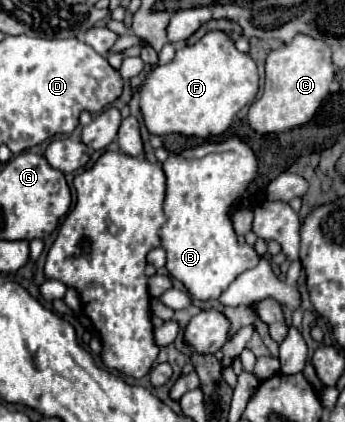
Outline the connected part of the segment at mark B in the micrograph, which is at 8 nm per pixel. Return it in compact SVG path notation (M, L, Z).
M230 137L222 143L212 143L206 145L206 153L196 153L196 151L184 151L178 155L170 155L164 163L164 173L166 173L166 199L164 199L164 213L168 221L160 229L160 239L162 247L166 251L166 269L172 277L184 283L184 287L200 301L208 299L218 299L230 283L244 271L252 269L258 265L260 257L250 245L240 245L238 237L232 229L232 219L228 215L230 205L240 197L248 183L256 177L256 157L254 151L242 143L238 137Z

